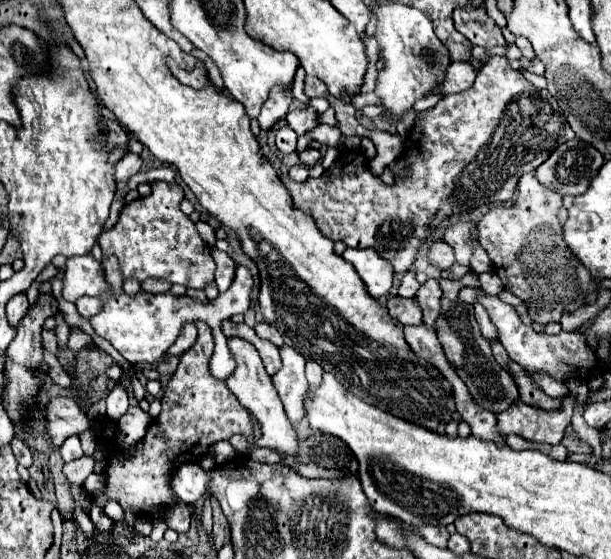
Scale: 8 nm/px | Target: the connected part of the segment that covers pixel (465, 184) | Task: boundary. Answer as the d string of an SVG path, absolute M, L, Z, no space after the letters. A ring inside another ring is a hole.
M492 56L478 72L472 88L460 94L446 94L434 108L416 116L416 122L404 142L410 172L406 176L396 176L394 186L384 184L380 176L372 174L368 158L360 156L364 154L362 148L342 150L336 162L324 170L320 178L308 178L304 184L298 184L292 178L282 176L282 182L290 190L294 204L314 216L324 236L334 242L342 240L352 248L376 248L398 272L406 272L426 238L442 224L442 220L466 214L486 202L508 202L516 192L520 176L534 172L554 148L574 136L576 134L568 126L558 102L546 90L534 88L522 72L508 66L506 58Z

